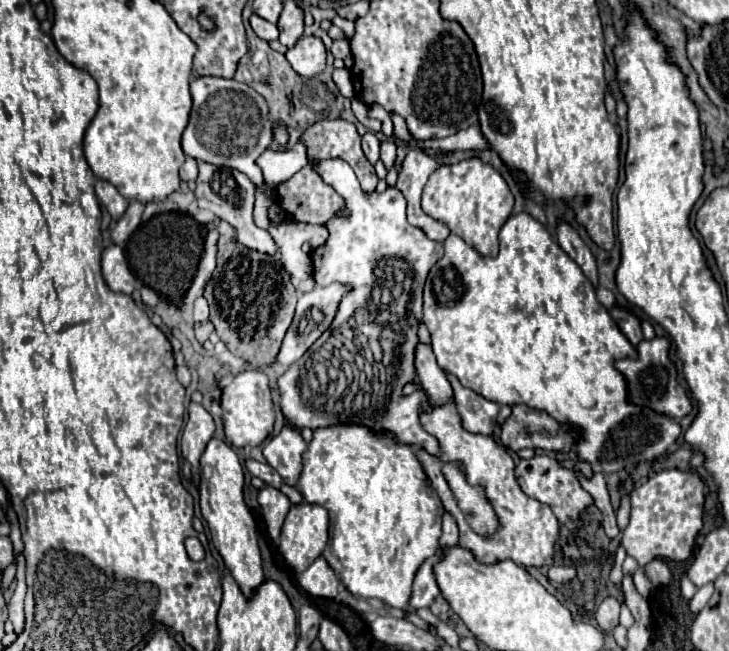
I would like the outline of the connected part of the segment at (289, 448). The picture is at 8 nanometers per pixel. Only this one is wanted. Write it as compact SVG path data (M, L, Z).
M286 424L278 436L264 446L264 458L284 478L286 484L296 484L302 472L302 454L308 448L296 428Z

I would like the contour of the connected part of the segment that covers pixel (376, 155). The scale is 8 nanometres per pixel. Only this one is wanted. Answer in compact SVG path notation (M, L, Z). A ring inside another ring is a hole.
M364 134L362 136L362 150L364 150L370 164L376 164L380 160L380 142L374 134Z

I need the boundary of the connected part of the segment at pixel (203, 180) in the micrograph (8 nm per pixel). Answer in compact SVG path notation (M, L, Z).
M202 162L200 164L200 176L196 180L194 196L196 196L200 208L214 212L218 218L226 220L236 230L236 242L238 244L242 244L250 250L258 250L262 254L270 254L270 256L278 252L278 246L276 246L274 238L270 236L270 232L264 228L258 228L254 224L254 218L252 218L254 184L250 182L250 178L246 178L246 174L232 170L232 168L222 168L222 166Z

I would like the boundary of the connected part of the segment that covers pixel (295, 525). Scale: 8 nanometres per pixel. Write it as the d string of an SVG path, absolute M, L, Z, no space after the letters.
M308 502L290 506L282 526L280 552L296 574L306 570L306 566L310 566L322 554L329 540L328 528L326 508Z

